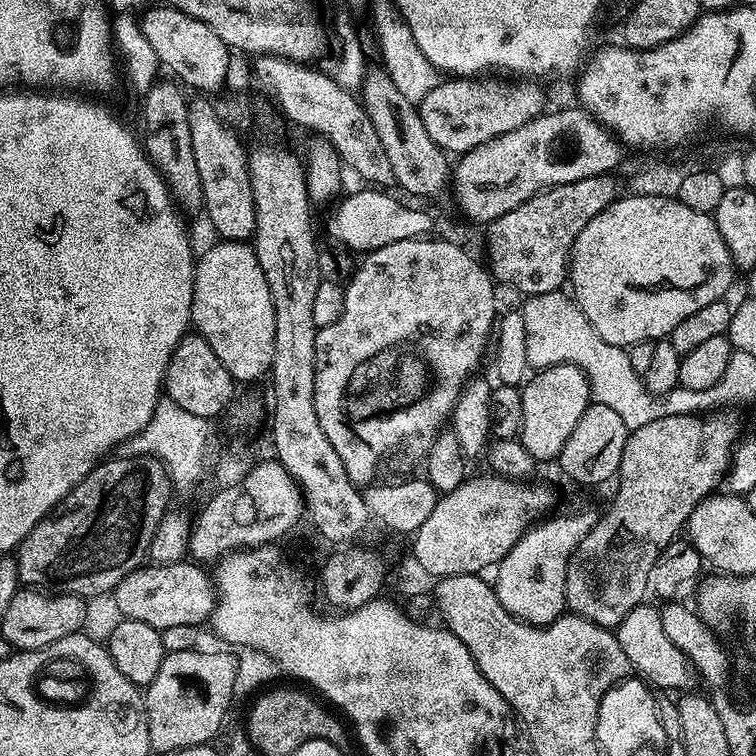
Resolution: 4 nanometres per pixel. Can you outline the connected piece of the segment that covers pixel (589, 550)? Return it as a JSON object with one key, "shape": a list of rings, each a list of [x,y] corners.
{"shape":[[[728,414],[663,416],[629,431],[618,473],[620,485],[616,488],[612,505],[605,516],[597,519],[590,534],[582,538],[568,563],[564,603],[571,615],[585,616],[598,626],[614,630],[622,618],[626,618],[626,614],[630,614],[630,610],[648,596],[646,580],[657,558],[685,531],[694,506],[713,495],[719,484],[721,487],[725,483],[738,431],[735,422],[724,415]]]}

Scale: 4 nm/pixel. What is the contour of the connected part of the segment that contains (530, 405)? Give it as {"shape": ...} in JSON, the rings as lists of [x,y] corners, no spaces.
{"shape":[[[555,364],[549,368],[541,368],[528,385],[523,385],[522,418],[520,419],[520,435],[518,439],[526,450],[538,462],[555,461],[559,457],[566,438],[570,436],[578,418],[588,409],[592,400],[590,386],[586,374],[573,364]]]}

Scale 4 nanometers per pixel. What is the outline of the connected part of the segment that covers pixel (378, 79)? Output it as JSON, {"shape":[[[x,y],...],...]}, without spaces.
{"shape":[[[383,67],[365,71],[358,88],[359,97],[378,132],[379,141],[390,158],[395,183],[412,196],[440,196],[450,188],[450,160],[442,149],[426,134],[417,105],[411,104],[394,86],[391,76]]]}

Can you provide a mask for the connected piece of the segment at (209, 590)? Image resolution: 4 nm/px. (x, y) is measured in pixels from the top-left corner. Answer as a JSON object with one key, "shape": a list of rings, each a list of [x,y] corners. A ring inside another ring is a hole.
{"shape":[[[196,562],[179,564],[152,564],[141,566],[131,572],[114,590],[116,608],[121,617],[161,630],[167,628],[188,628],[191,624],[200,624],[211,617],[216,608],[218,595],[216,585]]]}

